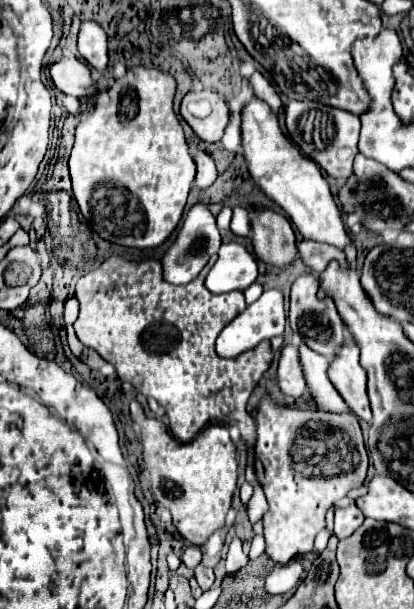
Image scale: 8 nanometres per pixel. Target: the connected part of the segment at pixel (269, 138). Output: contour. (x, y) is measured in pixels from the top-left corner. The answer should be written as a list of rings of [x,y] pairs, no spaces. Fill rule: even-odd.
[[[255,95],[241,111],[241,137],[247,169],[253,181],[289,215],[305,239],[329,243],[339,249],[351,243],[351,237],[341,219],[341,211],[329,191],[325,177],[321,175],[321,167],[313,159],[305,157],[301,149],[281,133],[277,115]]]

